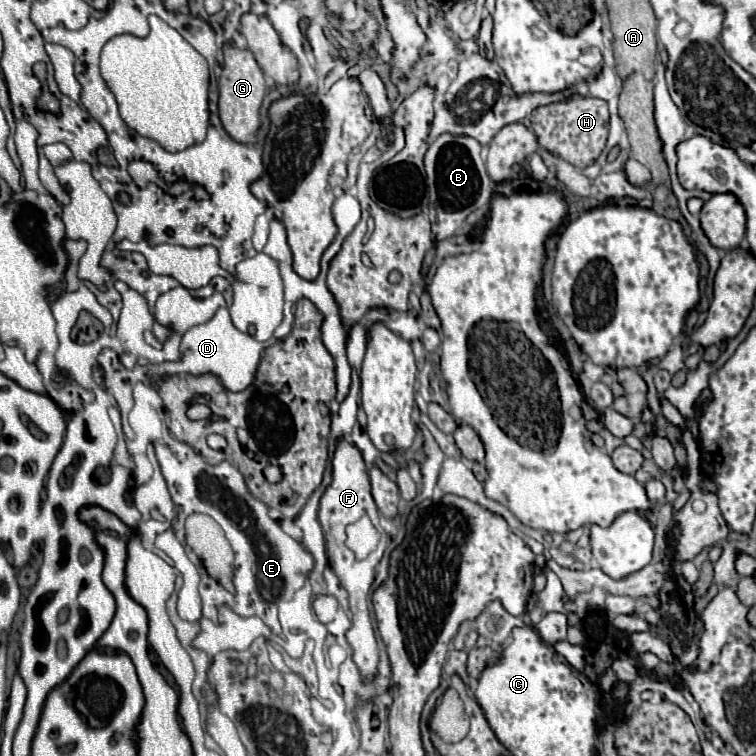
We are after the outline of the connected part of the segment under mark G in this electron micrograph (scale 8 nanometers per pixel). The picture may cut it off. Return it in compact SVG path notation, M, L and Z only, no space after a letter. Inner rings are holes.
M227 42L223 46L223 56L225 56L223 70L219 76L219 118L231 138L235 138L237 142L251 144L255 140L255 132L261 126L259 108L261 108L263 96L267 92L263 72L259 70L251 50L241 50L235 44Z

